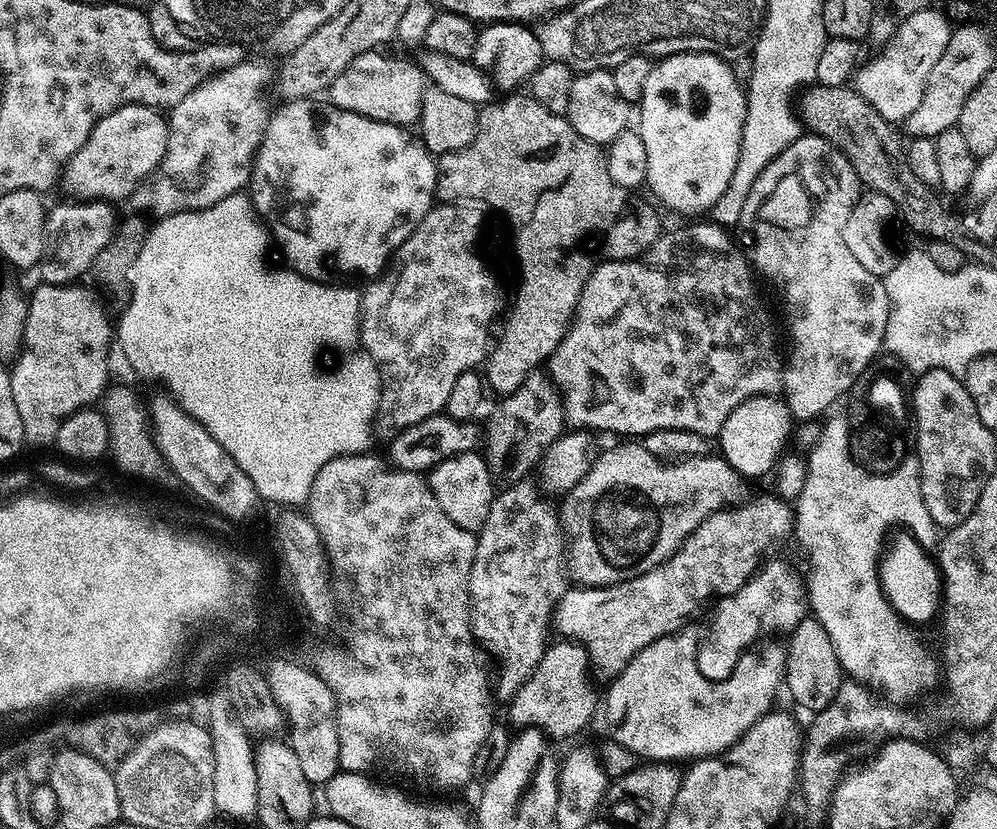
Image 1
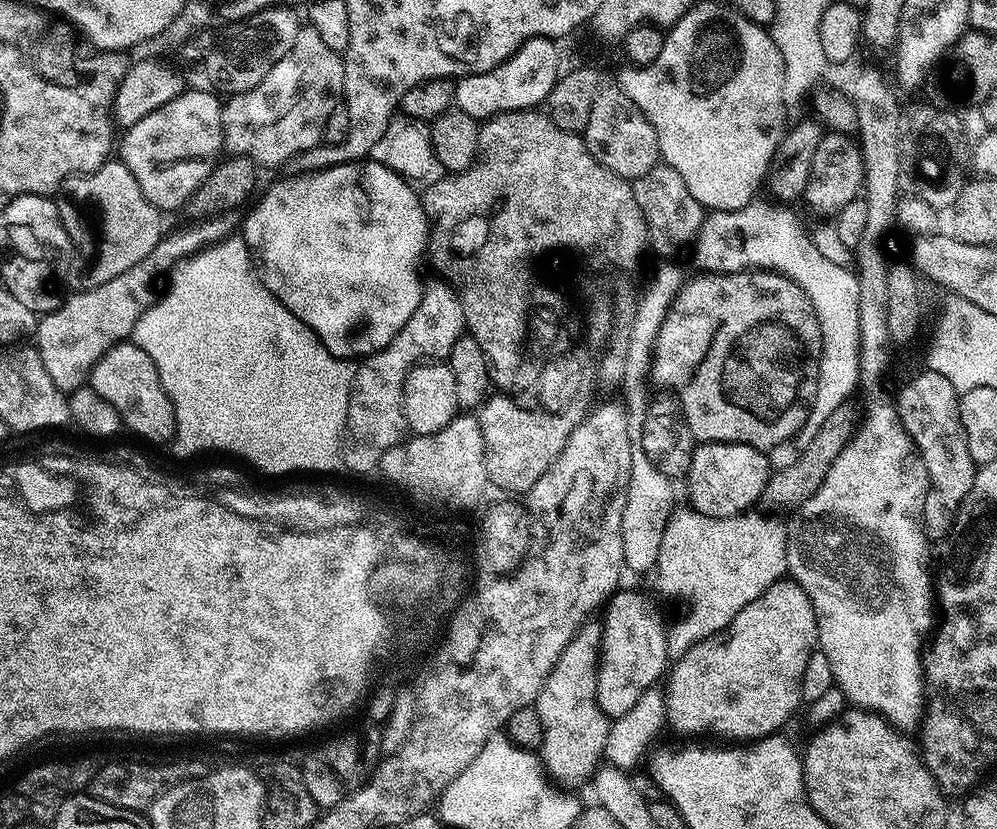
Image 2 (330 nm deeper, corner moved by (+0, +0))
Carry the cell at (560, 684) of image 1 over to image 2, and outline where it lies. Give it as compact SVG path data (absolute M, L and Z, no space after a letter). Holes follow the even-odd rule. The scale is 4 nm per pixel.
M624 591L613 592L602 608L604 620L596 661L596 705L609 721L622 718L622 714L631 710L634 702L638 702L645 690L653 687L670 667L665 625L660 625L652 616L647 602L638 593Z

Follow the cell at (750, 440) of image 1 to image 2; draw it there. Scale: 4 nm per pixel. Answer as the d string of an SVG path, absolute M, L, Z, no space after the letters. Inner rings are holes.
M704 442L692 454L690 470L686 477L691 507L707 516L738 516L759 501L762 490L770 475L770 460L761 449L751 448L749 444L726 444L723 442Z

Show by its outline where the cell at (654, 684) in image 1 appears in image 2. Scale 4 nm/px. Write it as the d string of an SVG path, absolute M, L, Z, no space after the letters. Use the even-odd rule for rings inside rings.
M791 578L777 580L764 595L738 610L725 628L697 641L692 648L675 657L662 684L667 727L684 736L713 732L720 742L755 742L779 733L780 727L791 718L792 711L801 707L802 673L810 654L817 648L816 615L806 590Z

